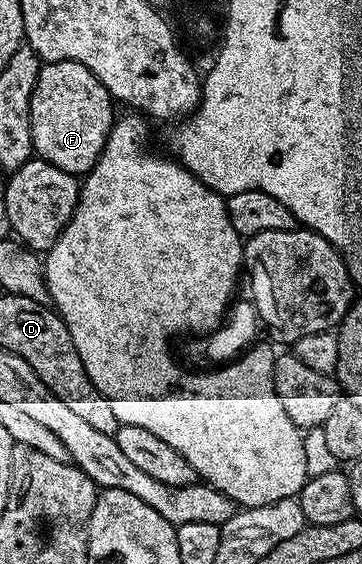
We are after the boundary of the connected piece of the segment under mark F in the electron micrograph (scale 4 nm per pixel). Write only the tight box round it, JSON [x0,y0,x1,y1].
[30,62,114,174]

